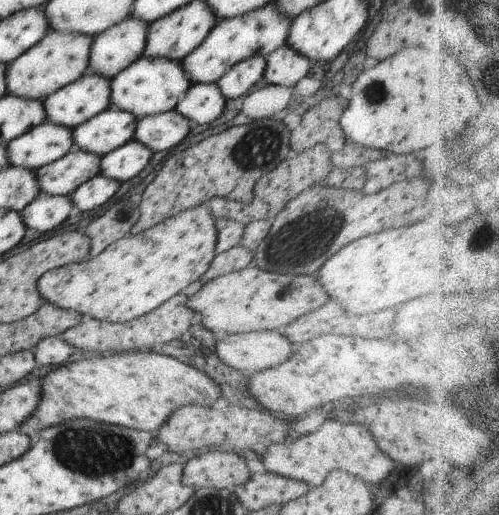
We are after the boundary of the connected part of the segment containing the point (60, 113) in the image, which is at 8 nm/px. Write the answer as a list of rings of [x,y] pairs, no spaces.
[[[86,72],[43,103],[48,121],[73,129],[111,106],[111,79]]]

